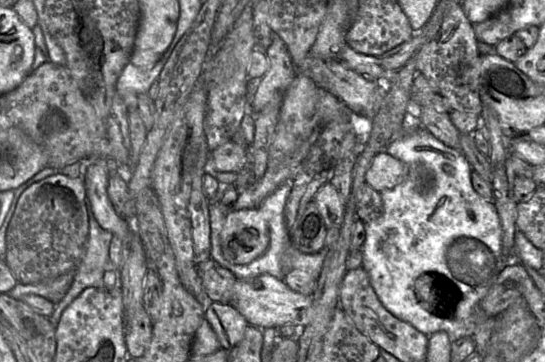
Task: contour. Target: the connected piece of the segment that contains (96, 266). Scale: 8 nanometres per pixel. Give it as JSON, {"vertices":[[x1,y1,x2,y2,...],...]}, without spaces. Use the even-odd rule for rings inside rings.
{"vertices":[[91,213,91,220,90,220,90,234,89,234,89,241,86,247,86,252,84,254,84,258,82,260,82,263,78,269,78,271,74,274,72,283,63,297,63,299,57,303,55,303,55,308,53,311,54,315,52,318,54,319,55,325,57,325,63,311,72,303,74,299,76,299,86,288,92,287,92,286,103,286,103,275,108,268,108,265,110,265,110,247,112,239,115,239,115,241,121,242,123,244,123,241,128,241,129,246,129,240,128,239,121,239,120,237,116,235,112,235,112,233,106,229,104,229,99,222,96,221,95,217]]}

